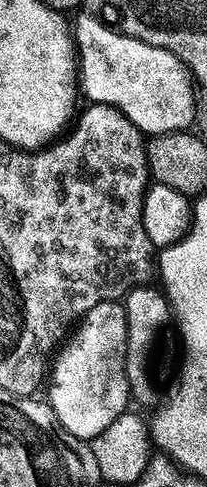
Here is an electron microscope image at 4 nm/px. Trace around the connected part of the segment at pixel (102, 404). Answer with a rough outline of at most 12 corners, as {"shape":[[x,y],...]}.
{"shape":[[122,302],[93,305],[54,356],[46,402],[73,437],[128,410]]}

